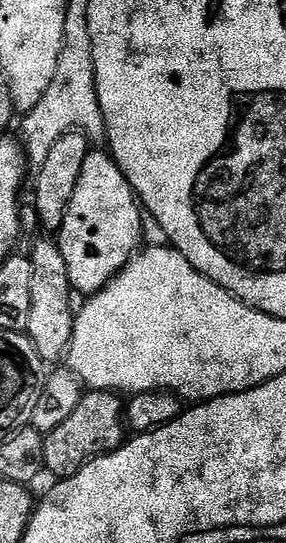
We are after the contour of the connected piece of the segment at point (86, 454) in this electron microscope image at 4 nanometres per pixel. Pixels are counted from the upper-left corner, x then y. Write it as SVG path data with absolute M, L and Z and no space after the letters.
M88 391L81 398L77 410L57 426L57 430L43 437L43 466L55 478L77 474L84 464L96 460L106 452L114 452L125 442L125 404L114 392Z

